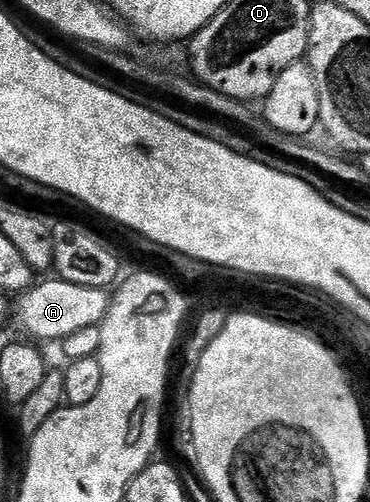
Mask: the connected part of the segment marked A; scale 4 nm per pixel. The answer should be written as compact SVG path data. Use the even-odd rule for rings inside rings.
M53 277L51 281L31 286L18 296L17 321L33 337L34 340L63 340L82 327L99 325L110 305L110 296L104 289L81 287Z

